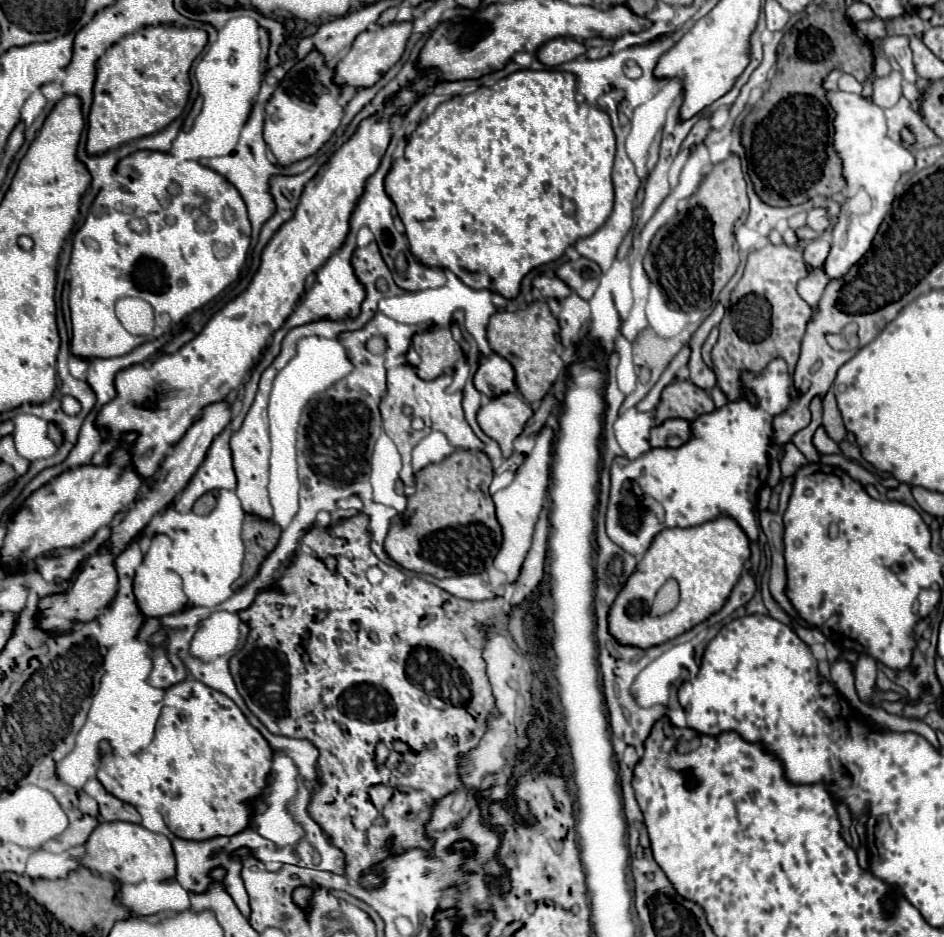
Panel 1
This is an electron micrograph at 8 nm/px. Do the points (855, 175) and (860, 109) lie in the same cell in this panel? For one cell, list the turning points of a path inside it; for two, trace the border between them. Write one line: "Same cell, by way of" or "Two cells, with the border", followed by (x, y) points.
Same cell, by way of (855, 142)

